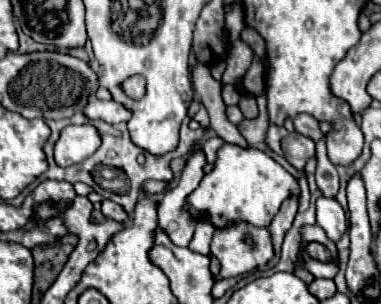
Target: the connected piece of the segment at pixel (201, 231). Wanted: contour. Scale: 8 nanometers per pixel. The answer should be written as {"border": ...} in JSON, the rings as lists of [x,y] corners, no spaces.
{"border":[[[202,218],[196,226],[196,232],[194,232],[194,238],[190,242],[190,250],[192,252],[198,252],[198,254],[208,254],[210,252],[210,240],[212,240],[212,234],[214,234],[214,224],[210,224],[210,220]]]}

